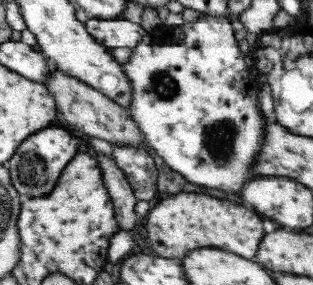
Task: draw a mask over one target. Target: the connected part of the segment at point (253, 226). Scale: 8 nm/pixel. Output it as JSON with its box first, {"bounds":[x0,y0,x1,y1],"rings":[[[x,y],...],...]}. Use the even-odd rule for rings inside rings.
{"bounds":[146,192,264,259],"rings":[[[182,192],[162,196],[146,218],[147,234],[154,253],[171,259],[185,259],[198,248],[220,248],[252,258],[264,234],[260,216],[237,203],[203,193]]]}

